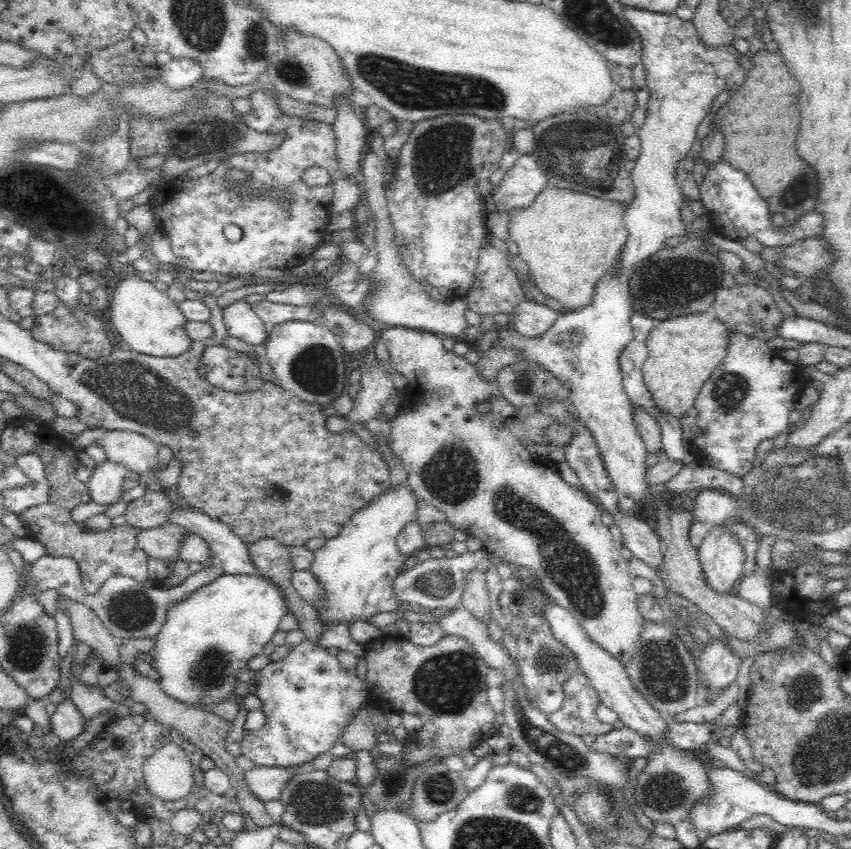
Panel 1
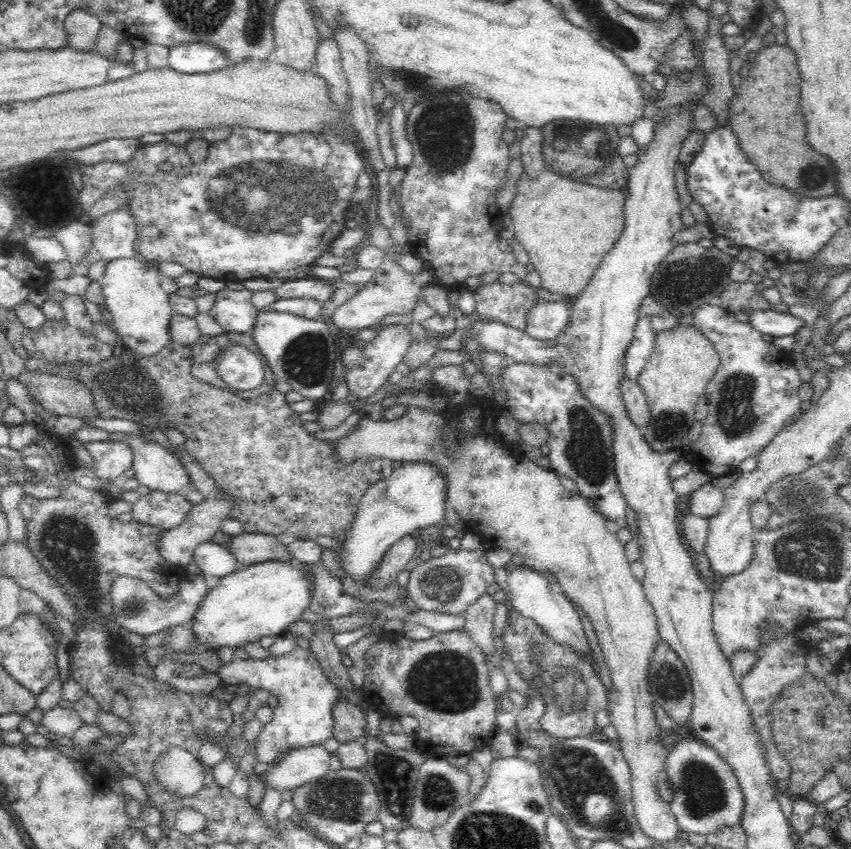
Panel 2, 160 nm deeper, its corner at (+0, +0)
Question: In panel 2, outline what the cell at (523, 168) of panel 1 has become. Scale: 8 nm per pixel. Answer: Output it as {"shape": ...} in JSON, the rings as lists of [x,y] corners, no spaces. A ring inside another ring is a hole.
{"shape":[[[523,126],[523,136],[521,139],[521,159],[525,174],[531,178],[536,178],[545,168],[543,158],[543,134],[541,127]]]}

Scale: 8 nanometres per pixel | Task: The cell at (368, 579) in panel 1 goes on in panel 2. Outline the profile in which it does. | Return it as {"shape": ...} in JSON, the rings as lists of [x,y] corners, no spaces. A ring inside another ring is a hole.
{"shape":[[[427,460],[402,461],[402,465],[393,468],[388,478],[366,488],[357,506],[356,522],[348,531],[346,540],[341,542],[342,552],[337,556],[346,574],[350,574],[357,583],[366,580],[392,544],[420,528],[439,526],[444,534],[439,543],[456,543],[457,531],[446,520],[446,491],[445,474]]]}

